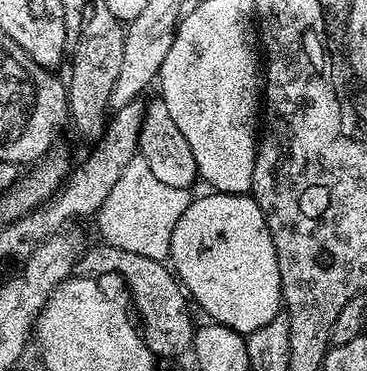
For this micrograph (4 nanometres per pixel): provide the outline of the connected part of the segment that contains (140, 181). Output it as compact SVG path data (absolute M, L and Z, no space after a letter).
M137 155L126 163L118 183L114 183L110 195L106 195L106 203L102 203L99 213L95 214L99 240L122 251L134 251L134 255L146 255L146 259L167 262L170 235L174 235L174 227L178 219L182 219L182 211L186 211L192 200L194 197L189 190L161 183L154 171L150 171L146 159Z

